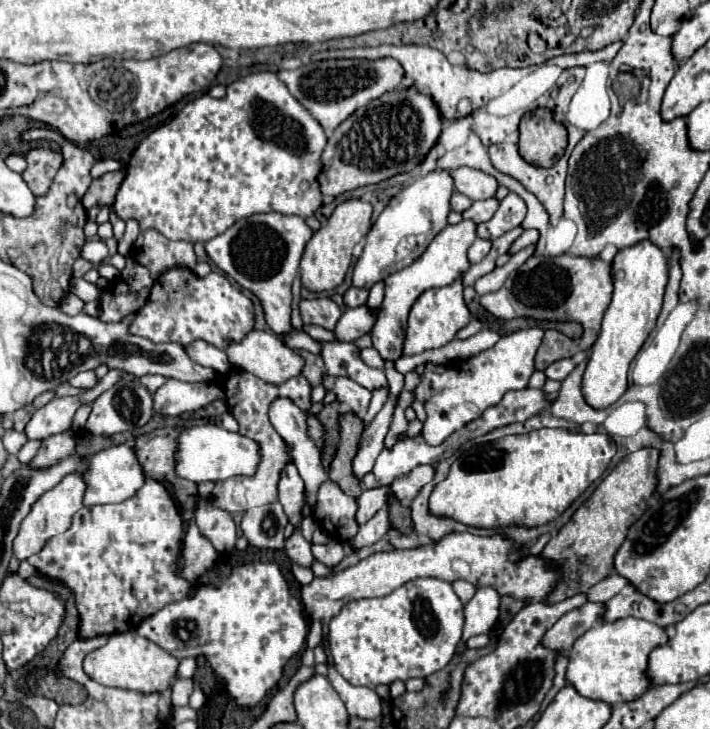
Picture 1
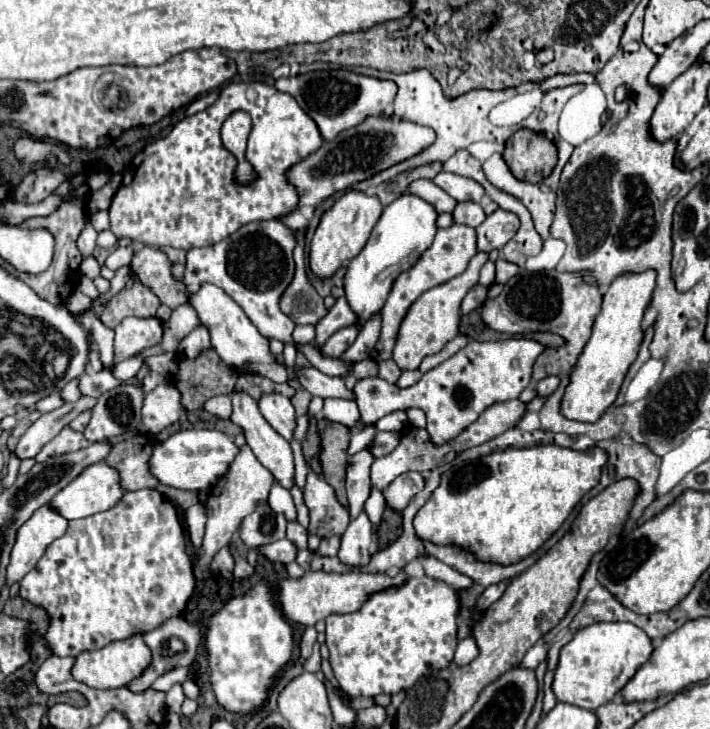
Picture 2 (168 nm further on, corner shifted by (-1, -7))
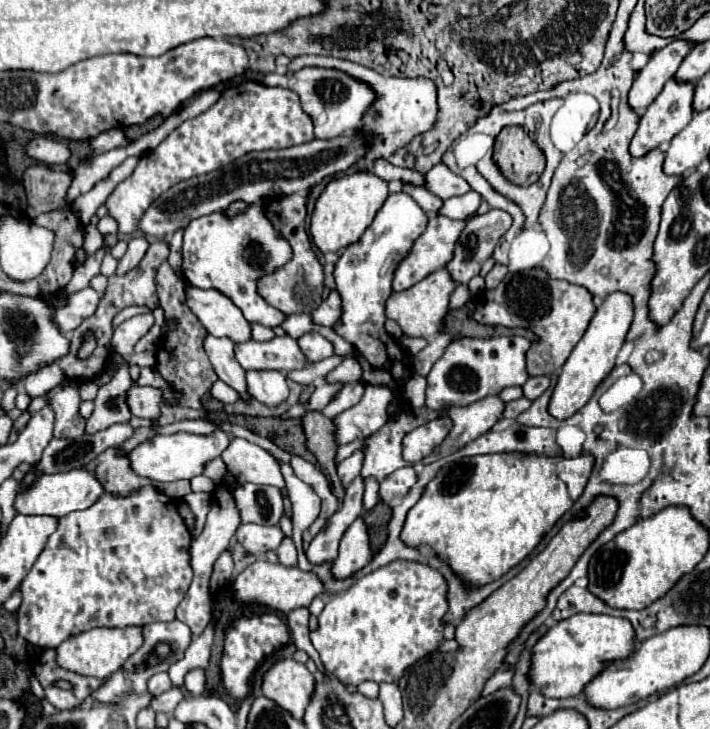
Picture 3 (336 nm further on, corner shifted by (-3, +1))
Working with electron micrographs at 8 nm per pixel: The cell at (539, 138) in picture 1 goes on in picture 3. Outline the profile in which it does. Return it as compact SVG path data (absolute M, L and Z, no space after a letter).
M506 126L496 136L492 158L504 178L518 186L534 184L546 166L544 154L520 126Z

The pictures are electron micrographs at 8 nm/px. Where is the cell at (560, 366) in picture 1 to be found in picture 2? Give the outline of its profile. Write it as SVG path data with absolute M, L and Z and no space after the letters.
M548 376L548 378L540 380L540 382L536 384L538 396L550 396L550 394L558 388L558 384L560 384L560 378L558 378L558 376Z

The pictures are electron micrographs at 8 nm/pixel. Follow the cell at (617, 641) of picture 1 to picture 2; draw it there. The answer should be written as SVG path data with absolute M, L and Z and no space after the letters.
M598 622L580 628L560 650L560 662L554 674L552 690L558 702L568 702L596 712L604 702L612 702L622 692L636 670L650 658L654 646L648 634L630 622Z

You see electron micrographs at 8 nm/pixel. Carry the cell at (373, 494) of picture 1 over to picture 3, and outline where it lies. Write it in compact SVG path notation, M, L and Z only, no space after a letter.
M356 518L342 536L338 558L332 562L332 576L336 580L346 580L362 570L370 562L370 558L372 552L368 546L366 524L362 518Z

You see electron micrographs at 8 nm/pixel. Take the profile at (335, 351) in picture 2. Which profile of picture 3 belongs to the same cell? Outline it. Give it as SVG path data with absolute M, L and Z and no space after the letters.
M306 332L302 338L298 338L298 346L302 354L306 354L308 362L320 362L334 354L332 342L328 342L320 332Z

